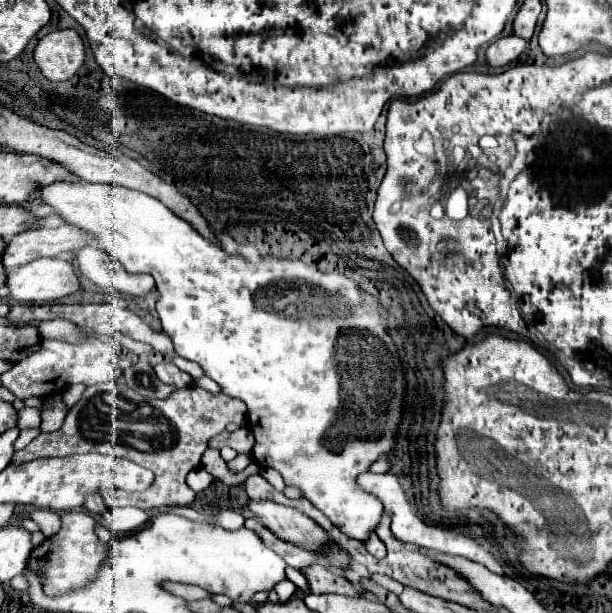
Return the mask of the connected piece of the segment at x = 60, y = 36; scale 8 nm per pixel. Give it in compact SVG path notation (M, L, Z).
M74 29L52 31L38 41L34 61L46 79L66 81L84 63L84 43Z

